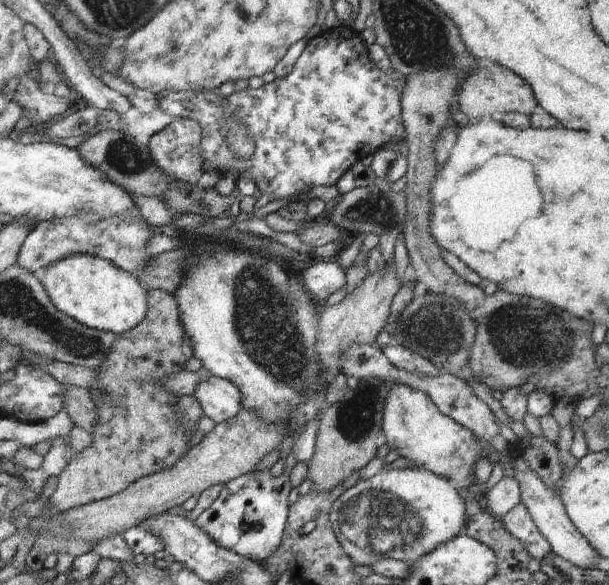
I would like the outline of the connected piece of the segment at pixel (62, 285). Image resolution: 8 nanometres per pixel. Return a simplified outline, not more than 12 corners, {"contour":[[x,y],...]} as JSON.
{"contour":[[95,256],[54,261],[41,283],[59,311],[119,335],[148,291]]}

